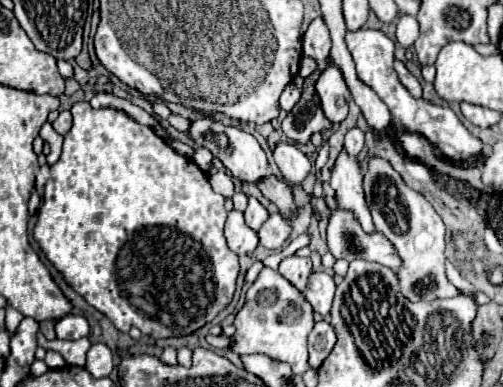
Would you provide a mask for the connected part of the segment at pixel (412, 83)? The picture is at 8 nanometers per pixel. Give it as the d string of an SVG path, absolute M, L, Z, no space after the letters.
M400 60L394 62L394 70L398 72L398 78L400 78L400 82L404 84L404 88L406 88L414 98L422 98L422 86L420 86L420 82L406 70L406 66L404 66Z

